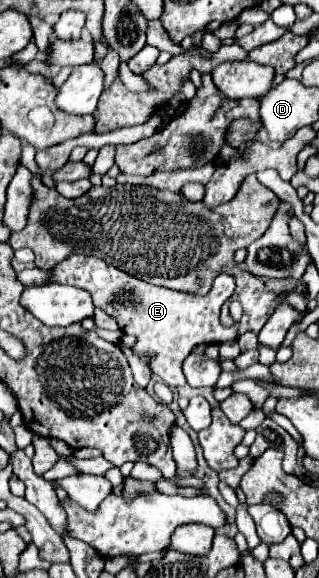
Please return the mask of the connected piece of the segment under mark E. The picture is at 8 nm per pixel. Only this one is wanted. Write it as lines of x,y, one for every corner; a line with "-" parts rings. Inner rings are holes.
73,255
51,269
49,283
67,283
89,291
95,307
111,315
125,333
131,333
139,339
135,345
137,353
157,355
151,361
153,373
169,385
187,385
181,363
193,351
193,347
211,343
219,345
237,339
237,325
223,327
219,321
221,305
235,293
235,281
227,273
221,273
213,281
213,287
207,295
195,295
137,281
137,277
127,275
91,255

